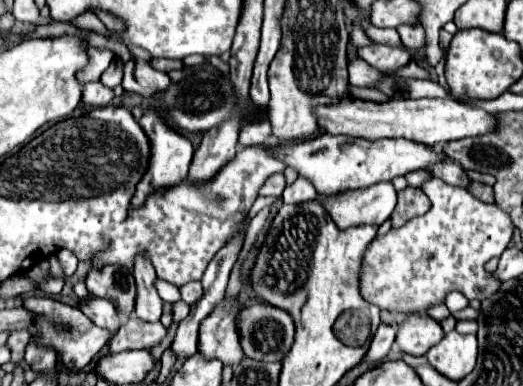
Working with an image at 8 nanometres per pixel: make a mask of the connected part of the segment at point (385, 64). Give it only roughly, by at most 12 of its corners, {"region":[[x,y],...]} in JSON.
{"region":[[368,44],[358,56],[380,72],[408,64],[406,48]]}

